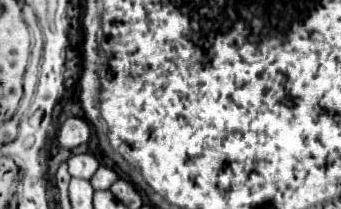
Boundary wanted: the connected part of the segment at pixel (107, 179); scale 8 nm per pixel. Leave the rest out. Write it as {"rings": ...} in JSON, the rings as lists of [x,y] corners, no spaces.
{"rings":[[[101,164],[99,170],[97,170],[97,172],[93,174],[93,178],[91,178],[91,184],[93,184],[95,190],[107,190],[117,178],[119,178],[119,176],[117,176],[117,172],[115,172],[113,168]]]}

